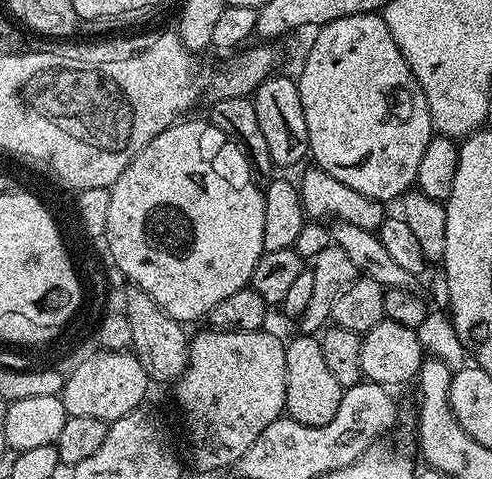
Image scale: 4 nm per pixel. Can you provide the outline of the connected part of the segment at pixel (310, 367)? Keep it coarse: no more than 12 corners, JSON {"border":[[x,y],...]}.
{"border":[[321,340],[286,342],[285,413],[321,427],[337,415],[343,388]]}

